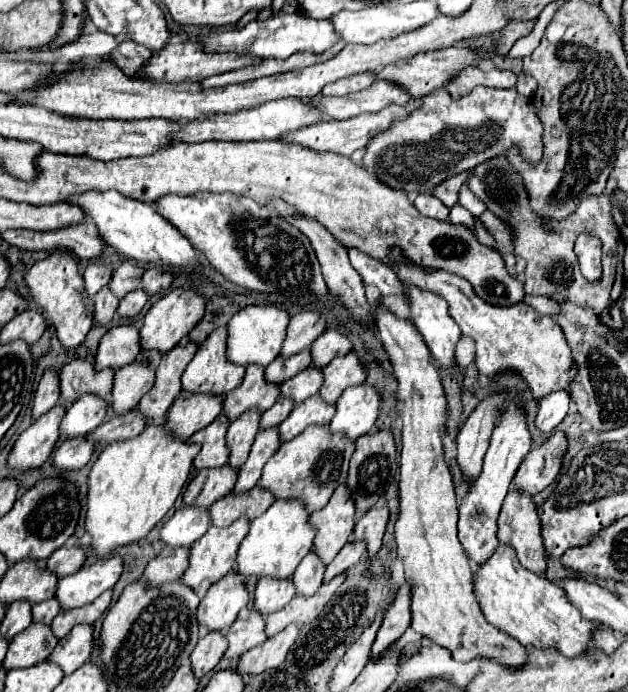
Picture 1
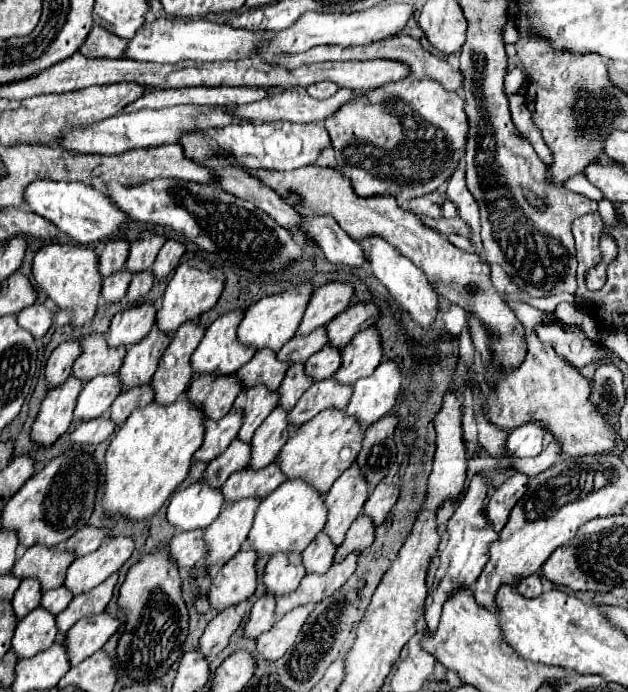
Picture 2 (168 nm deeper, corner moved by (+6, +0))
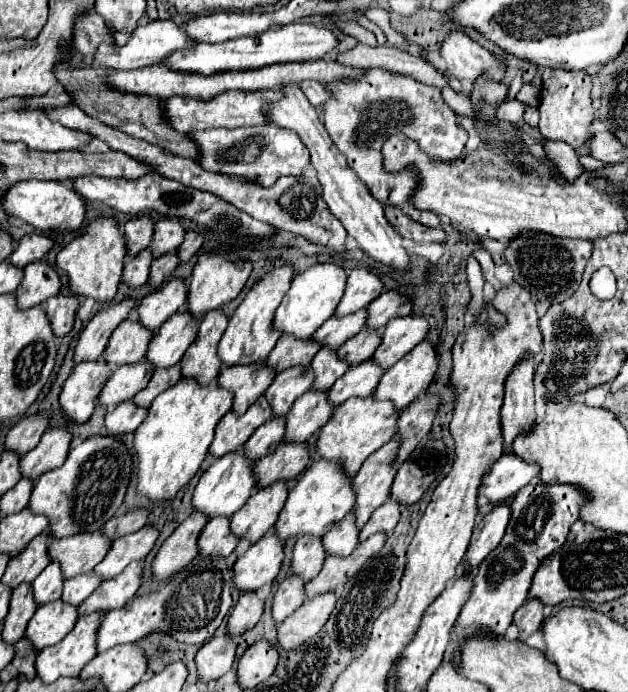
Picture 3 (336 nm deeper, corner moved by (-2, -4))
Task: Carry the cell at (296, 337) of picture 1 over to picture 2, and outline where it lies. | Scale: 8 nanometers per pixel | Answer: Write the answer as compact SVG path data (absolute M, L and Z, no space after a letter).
M331 281L319 287L305 311L305 317L299 325L297 335L307 335L317 327L327 325L335 315L345 311L349 307L353 291L355 287L349 281Z

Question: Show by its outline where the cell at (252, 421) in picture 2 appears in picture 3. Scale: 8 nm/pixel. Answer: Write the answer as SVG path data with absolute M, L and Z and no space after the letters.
M291 367L275 375L273 383L265 391L265 399L271 405L273 417L285 417L297 397L311 389L311 367Z

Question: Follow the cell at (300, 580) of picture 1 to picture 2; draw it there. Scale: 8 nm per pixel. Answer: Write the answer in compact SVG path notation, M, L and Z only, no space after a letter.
M321 531L319 537L315 537L315 541L311 541L311 545L307 545L307 549L301 553L307 573L325 573L333 563L335 551L337 545L327 539L327 533Z

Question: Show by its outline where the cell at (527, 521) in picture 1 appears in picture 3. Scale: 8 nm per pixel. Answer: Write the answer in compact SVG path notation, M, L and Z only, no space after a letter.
M529 599L513 617L513 623L521 629L521 641L525 641L543 623L543 603L539 599Z

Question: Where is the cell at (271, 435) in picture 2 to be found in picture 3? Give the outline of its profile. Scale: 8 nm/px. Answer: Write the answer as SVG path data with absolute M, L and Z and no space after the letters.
M303 393L285 417L285 435L283 443L299 443L307 441L315 431L323 427L323 421L331 417L333 405L327 405L325 393Z

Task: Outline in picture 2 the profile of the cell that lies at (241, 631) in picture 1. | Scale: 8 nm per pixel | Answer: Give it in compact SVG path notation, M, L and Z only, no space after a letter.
M265 593L259 597L251 609L249 621L245 623L245 635L251 639L257 639L261 633L269 631L273 623L277 621L275 617L275 595Z

